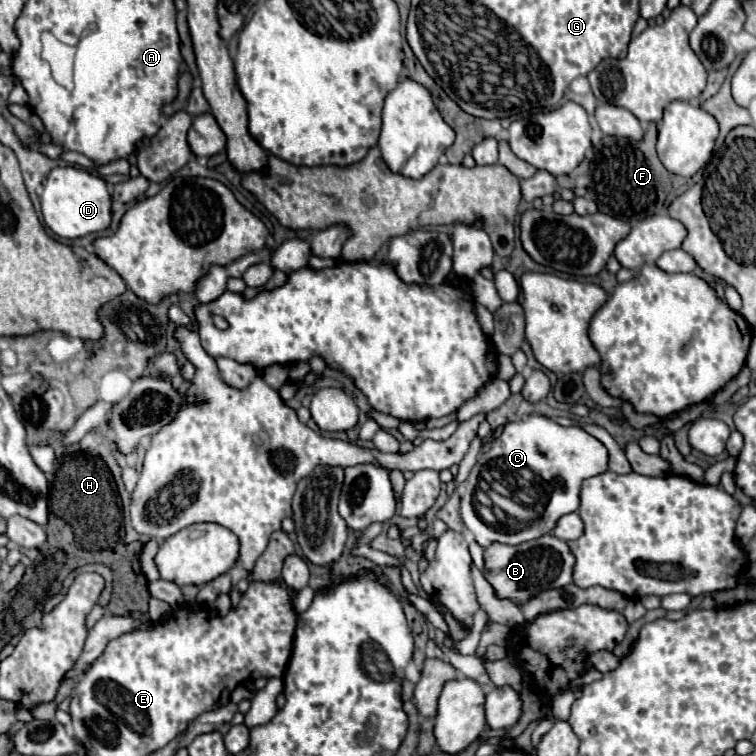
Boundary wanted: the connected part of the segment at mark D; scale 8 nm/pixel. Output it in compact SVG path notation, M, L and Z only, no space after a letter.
M73 165L57 167L45 179L41 213L45 225L63 239L79 239L89 233L105 231L111 225L111 195L107 191L107 183Z

